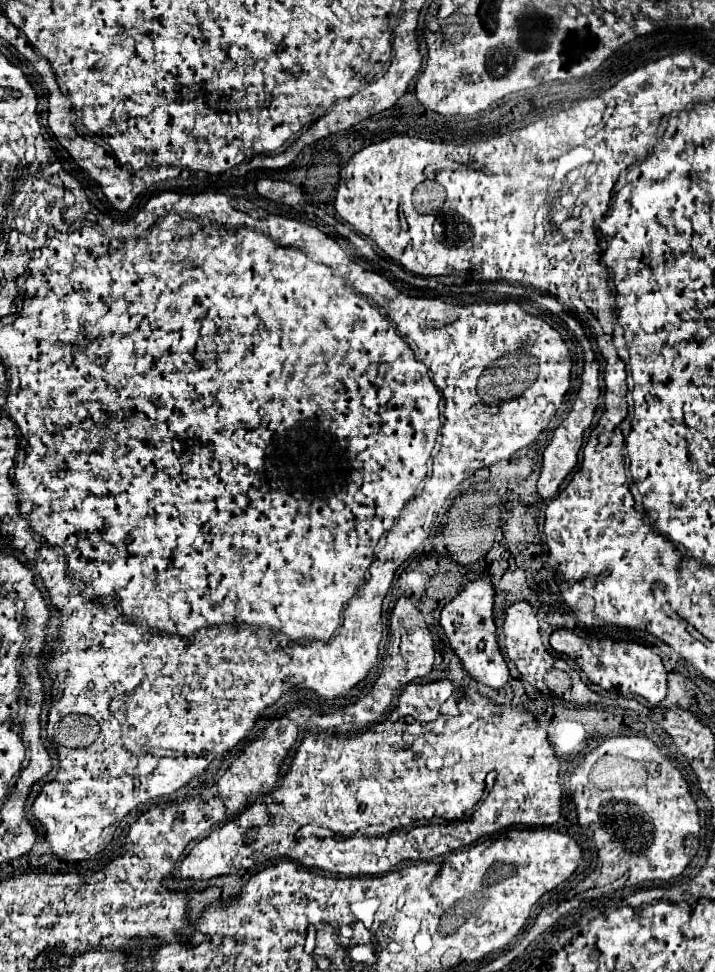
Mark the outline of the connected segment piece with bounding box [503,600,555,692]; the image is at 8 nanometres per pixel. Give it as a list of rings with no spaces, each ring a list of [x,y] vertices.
[[[519,600],[513,606],[509,606],[503,630],[505,630],[505,650],[507,650],[507,656],[515,662],[517,670],[523,674],[523,678],[529,684],[533,684],[535,688],[545,692],[543,676],[553,666],[555,658],[543,646],[543,640],[541,640],[541,634],[539,634],[539,622],[537,622],[537,616],[535,616],[531,604],[525,602],[525,600]]]

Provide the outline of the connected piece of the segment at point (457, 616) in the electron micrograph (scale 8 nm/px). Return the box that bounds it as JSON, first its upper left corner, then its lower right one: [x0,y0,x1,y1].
[441,576,509,688]

